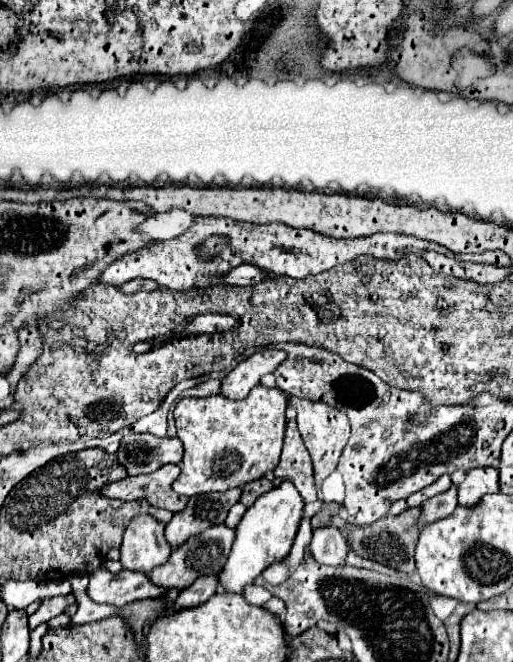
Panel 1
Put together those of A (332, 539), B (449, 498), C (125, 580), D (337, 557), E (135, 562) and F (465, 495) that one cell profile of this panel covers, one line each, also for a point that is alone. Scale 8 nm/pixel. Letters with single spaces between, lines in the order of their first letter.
A D
B
C
E
F

